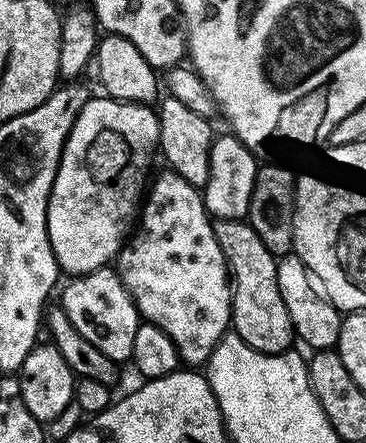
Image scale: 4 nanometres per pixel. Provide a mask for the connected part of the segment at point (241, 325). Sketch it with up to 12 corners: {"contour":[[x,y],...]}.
{"contour":[[247,220],[215,222],[231,328],[263,353],[293,348],[277,258]]}

